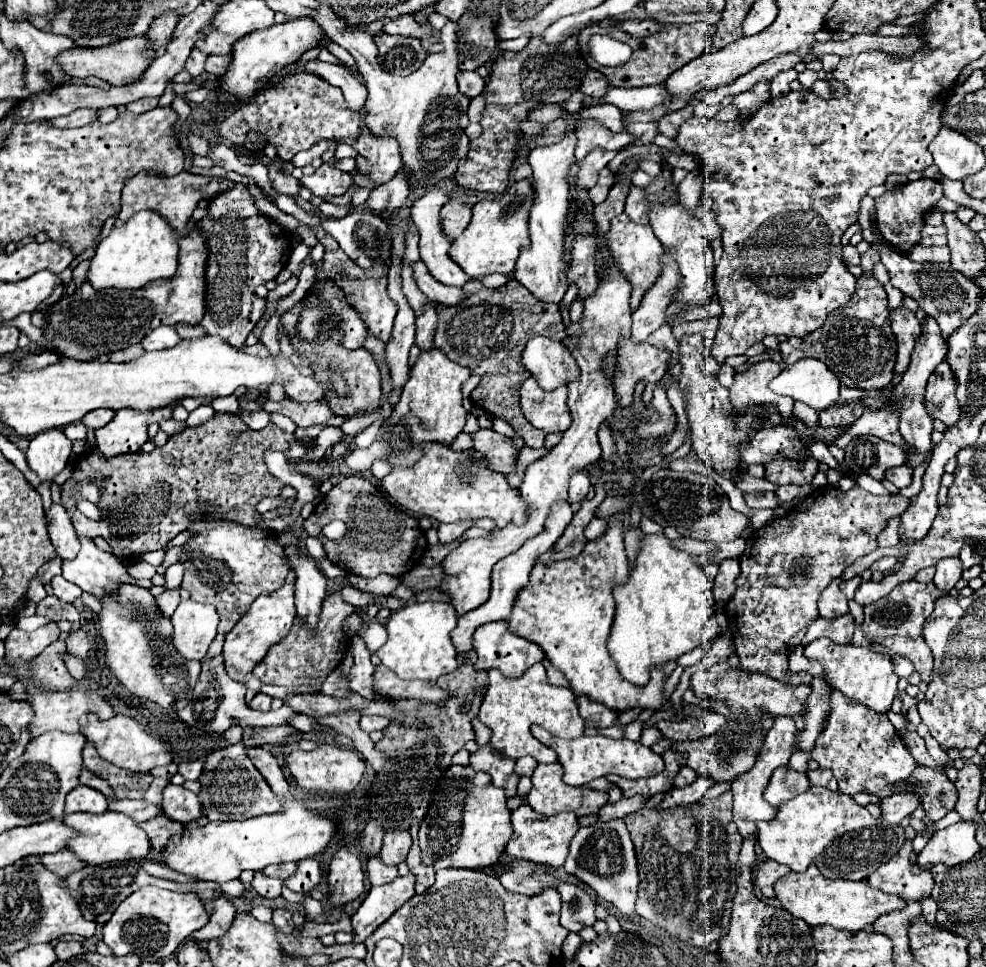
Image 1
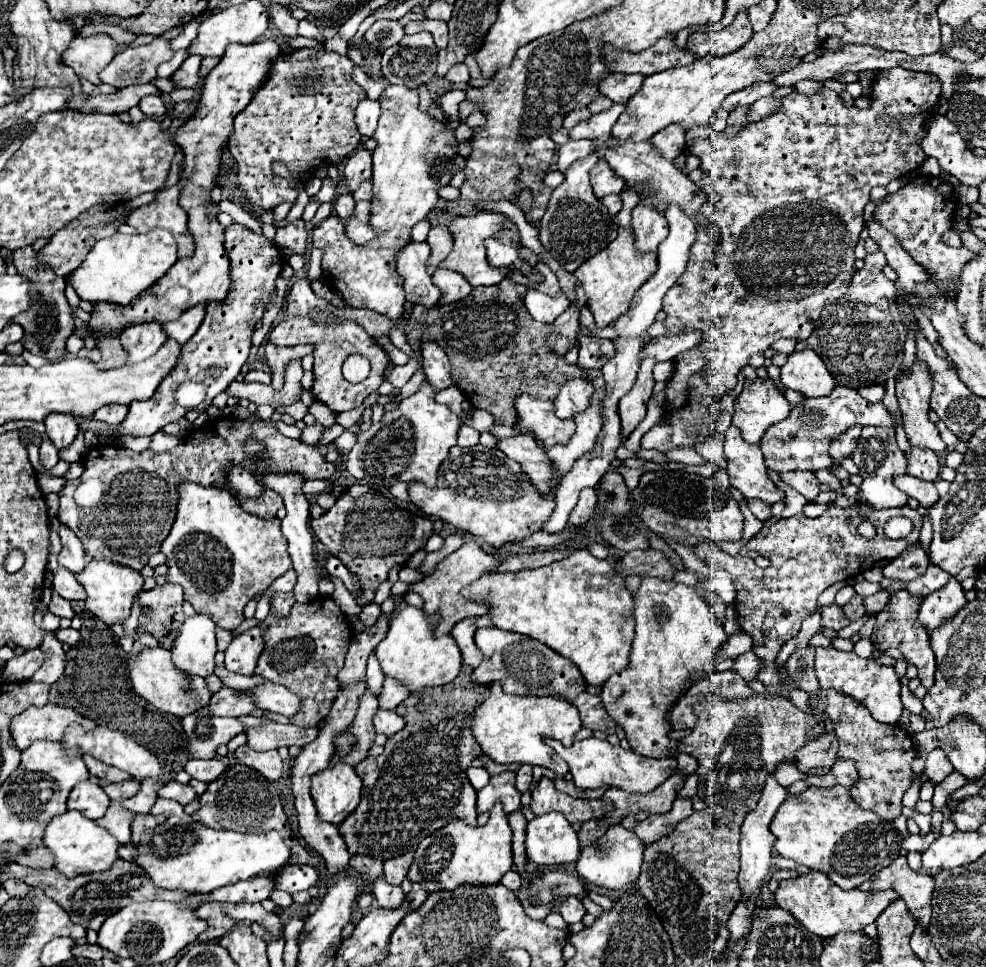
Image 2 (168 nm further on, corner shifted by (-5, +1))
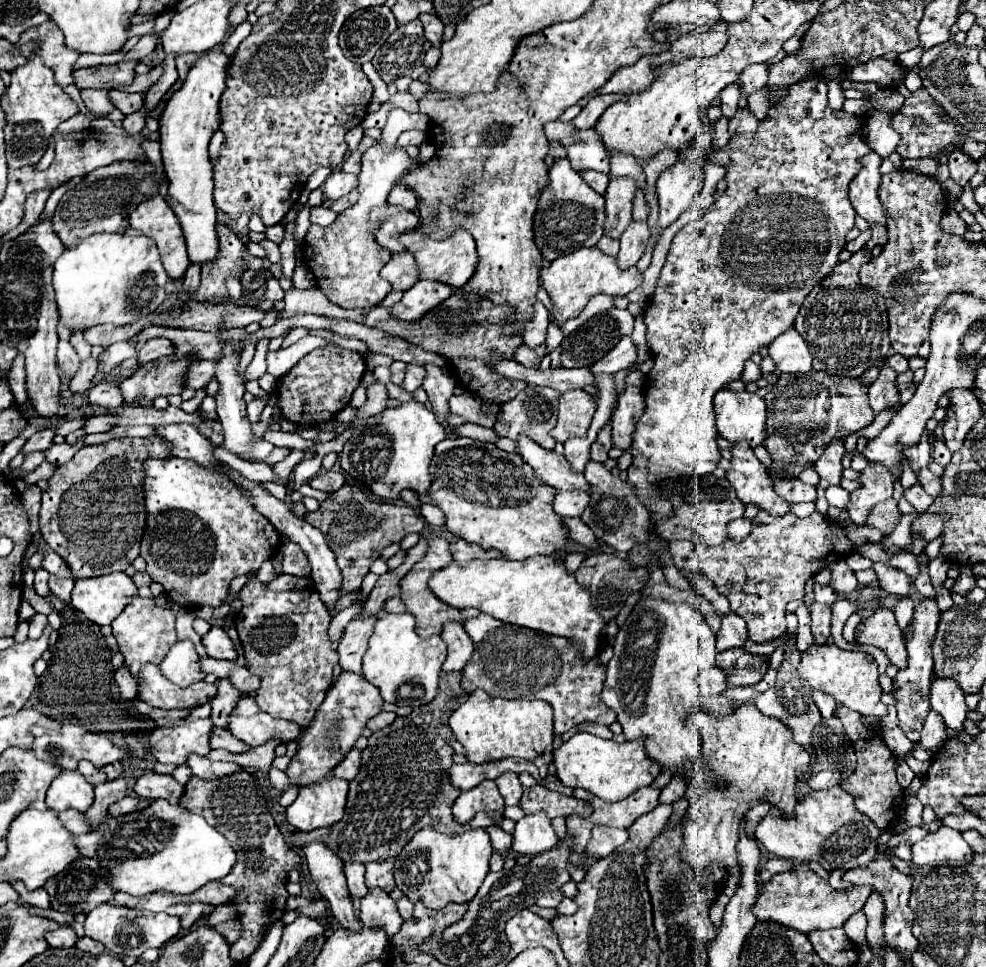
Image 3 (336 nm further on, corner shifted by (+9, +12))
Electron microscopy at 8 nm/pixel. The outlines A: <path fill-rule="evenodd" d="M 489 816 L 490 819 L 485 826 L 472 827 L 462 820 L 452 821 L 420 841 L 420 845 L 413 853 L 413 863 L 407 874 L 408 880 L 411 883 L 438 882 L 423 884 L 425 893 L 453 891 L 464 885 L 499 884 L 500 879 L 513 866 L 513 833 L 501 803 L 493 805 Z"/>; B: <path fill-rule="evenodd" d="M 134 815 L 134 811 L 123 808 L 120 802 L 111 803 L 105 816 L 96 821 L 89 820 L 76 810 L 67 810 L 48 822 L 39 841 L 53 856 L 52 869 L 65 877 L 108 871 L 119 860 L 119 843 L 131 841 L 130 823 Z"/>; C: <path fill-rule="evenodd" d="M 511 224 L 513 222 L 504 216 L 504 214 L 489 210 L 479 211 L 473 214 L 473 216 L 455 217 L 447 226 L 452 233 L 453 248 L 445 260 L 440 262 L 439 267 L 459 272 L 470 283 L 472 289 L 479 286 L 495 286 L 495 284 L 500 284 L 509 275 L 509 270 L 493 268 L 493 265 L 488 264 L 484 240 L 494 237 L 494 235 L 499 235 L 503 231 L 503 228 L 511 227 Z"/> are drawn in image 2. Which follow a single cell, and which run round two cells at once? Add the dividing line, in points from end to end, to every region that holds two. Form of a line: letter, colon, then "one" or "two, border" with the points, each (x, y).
A: one
B: two, border (94, 823), (98, 823), (119, 842)
C: one

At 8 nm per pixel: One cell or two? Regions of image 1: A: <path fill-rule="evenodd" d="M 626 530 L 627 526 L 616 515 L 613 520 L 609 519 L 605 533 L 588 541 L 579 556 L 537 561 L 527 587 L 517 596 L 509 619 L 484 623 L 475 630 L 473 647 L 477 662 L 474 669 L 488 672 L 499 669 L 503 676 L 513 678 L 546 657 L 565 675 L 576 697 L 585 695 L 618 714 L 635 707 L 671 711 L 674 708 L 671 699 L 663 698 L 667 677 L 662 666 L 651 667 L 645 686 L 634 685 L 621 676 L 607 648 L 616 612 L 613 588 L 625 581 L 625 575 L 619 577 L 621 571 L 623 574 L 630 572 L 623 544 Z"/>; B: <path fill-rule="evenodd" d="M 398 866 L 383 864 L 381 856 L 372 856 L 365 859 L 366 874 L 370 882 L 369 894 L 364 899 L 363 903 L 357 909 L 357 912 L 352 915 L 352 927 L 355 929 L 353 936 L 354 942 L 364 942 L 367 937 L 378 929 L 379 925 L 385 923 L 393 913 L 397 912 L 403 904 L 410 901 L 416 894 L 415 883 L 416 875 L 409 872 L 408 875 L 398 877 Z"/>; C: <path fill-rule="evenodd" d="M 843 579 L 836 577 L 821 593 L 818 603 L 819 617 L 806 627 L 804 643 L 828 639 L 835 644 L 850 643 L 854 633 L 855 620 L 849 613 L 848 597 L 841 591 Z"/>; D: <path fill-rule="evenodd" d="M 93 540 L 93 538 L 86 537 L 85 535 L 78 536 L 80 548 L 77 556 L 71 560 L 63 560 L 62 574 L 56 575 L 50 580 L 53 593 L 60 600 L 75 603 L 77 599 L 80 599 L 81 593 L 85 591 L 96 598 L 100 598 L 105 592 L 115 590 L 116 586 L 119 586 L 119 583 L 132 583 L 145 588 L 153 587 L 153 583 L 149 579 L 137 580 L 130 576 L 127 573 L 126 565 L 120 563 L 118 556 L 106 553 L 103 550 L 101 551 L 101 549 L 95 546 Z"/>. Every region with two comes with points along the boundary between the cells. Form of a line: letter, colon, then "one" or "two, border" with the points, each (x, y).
A: two, border (508, 620), (508, 627), (513, 632), (534, 642), (545, 656)
B: two, border (397, 877), (389, 882), (370, 886)
C: two, border (848, 612), (831, 617), (819, 616)
D: two, border (61, 575), (73, 583), (84, 591)

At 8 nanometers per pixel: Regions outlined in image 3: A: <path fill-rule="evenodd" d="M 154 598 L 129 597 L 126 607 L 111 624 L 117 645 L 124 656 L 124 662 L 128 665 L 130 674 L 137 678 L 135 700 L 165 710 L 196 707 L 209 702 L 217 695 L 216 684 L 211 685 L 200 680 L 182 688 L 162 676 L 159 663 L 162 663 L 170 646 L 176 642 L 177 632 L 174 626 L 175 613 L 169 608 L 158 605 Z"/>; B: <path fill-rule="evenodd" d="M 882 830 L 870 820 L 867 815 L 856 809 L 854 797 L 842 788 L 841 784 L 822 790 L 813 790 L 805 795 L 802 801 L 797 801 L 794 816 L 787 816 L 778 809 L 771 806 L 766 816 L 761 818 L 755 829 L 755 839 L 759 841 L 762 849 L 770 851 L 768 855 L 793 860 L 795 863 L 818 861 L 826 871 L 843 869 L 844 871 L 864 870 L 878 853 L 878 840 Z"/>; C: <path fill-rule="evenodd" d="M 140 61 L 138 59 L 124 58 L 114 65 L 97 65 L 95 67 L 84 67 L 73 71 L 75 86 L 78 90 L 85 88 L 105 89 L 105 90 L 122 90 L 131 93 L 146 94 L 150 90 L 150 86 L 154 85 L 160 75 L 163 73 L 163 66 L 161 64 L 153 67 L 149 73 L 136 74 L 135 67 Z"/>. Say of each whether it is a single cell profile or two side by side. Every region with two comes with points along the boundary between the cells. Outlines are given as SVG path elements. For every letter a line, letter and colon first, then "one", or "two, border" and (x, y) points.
A: two, border (158, 665), (154, 662), (144, 662), (138, 669), (137, 677)
B: one
C: two, border (136, 74), (128, 84), (117, 84), (113, 88)

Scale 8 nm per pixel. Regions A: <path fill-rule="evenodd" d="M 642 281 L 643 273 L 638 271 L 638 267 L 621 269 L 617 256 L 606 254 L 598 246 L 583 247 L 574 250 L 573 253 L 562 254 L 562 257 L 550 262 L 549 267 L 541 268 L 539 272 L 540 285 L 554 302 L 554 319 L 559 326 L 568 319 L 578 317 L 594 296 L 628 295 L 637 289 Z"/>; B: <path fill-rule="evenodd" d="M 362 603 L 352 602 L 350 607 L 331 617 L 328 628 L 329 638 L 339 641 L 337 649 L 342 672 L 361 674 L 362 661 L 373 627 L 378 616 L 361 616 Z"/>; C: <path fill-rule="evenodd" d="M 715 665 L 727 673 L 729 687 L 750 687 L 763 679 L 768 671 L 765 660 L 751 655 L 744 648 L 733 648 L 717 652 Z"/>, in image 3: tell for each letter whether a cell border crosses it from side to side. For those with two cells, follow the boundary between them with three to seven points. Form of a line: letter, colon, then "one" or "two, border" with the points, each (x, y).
A: one
B: two, border (359, 613), (345, 625), (339, 640)
C: one

